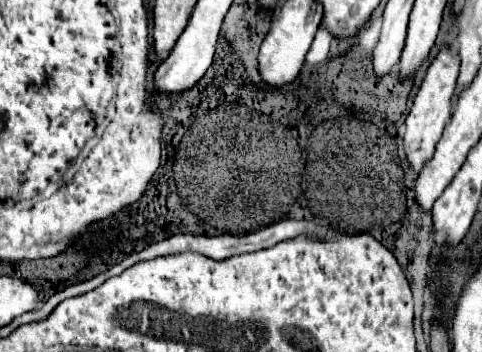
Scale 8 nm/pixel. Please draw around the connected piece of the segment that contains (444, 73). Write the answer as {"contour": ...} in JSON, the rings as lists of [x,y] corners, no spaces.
{"contour":[[[449,44],[441,46],[439,54],[431,62],[431,66],[429,66],[429,70],[427,70],[427,74],[419,86],[419,92],[413,100],[413,108],[405,120],[405,124],[407,124],[405,154],[407,154],[411,168],[417,168],[417,172],[421,172],[425,160],[429,160],[429,156],[433,156],[433,148],[435,148],[437,140],[441,138],[445,124],[451,118],[453,94],[457,88],[457,76],[459,76],[459,56],[451,52]]]}

